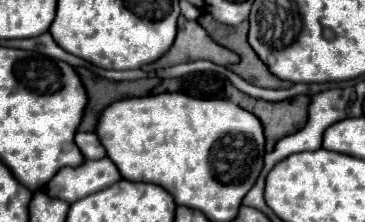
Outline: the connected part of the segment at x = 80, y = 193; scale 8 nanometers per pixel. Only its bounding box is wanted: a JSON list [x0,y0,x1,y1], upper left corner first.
[45,158,121,204]

